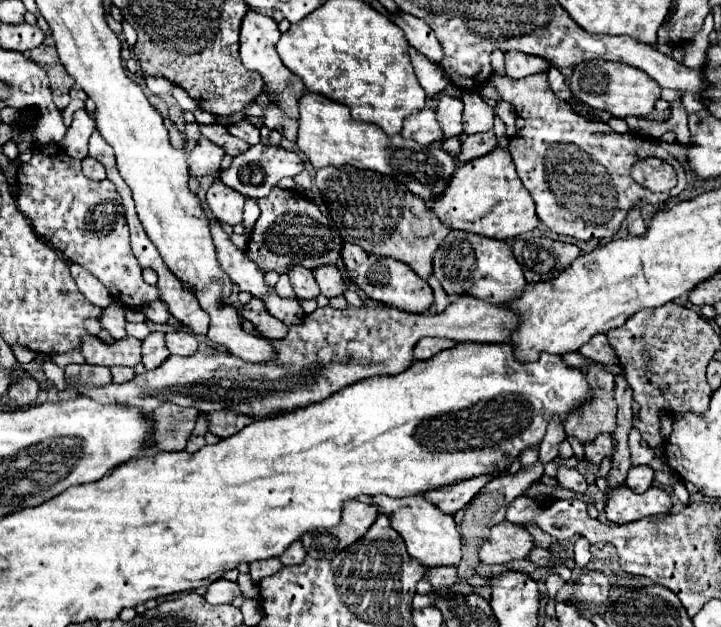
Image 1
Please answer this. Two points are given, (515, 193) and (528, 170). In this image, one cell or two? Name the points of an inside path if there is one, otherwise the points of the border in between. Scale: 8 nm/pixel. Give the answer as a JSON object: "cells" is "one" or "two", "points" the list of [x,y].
{"cells":"two","points":[[508,150],[513,157],[517,174],[523,186],[529,190],[533,197],[541,226]]}

